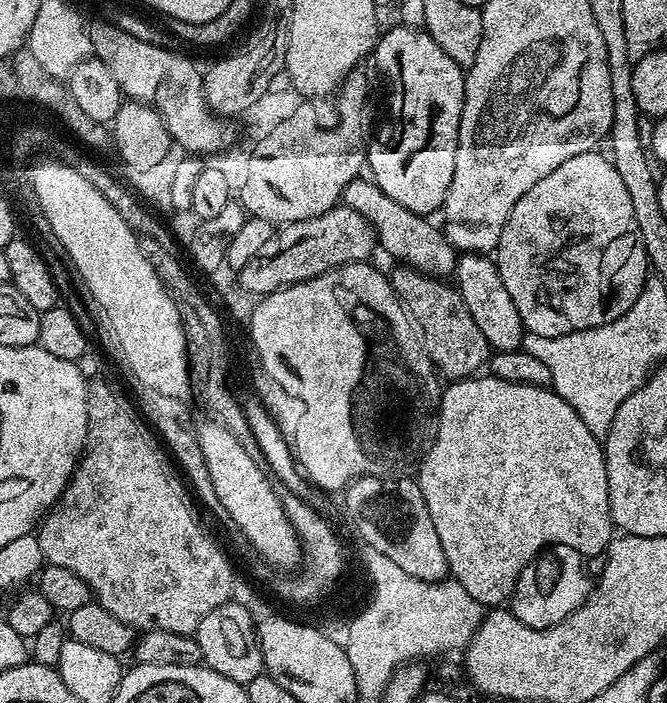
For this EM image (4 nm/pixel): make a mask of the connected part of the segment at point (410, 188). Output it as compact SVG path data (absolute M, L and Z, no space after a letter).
M395 27L390 29L389 32L387 29L377 39L374 49L376 68L384 75L384 80L388 83L388 109L385 110L384 117L381 118L380 125L376 128L376 133L373 136L371 133L370 139L367 141L366 168L370 173L371 179L375 180L377 186L382 190L382 194L390 194L390 198L394 198L394 202L399 202L402 206L406 206L406 210L414 210L414 214L431 217L433 215L432 212L439 213L443 209L444 199L450 190L450 182L454 182L454 158L458 154L458 130L460 129L460 115L464 105L464 78L466 72L465 69L456 65L454 58L449 58L442 51L442 46L438 46L438 42L434 42L434 38L430 38L428 32L419 28Z

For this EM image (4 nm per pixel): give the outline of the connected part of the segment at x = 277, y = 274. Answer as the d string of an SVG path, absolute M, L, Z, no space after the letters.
M337 206L318 218L306 218L302 222L277 227L272 233L270 242L254 258L250 258L250 262L246 262L244 268L239 269L238 283L245 293L263 298L280 288L289 288L291 284L306 282L318 274L326 274L343 264L367 261L371 257L368 255L374 250L377 251L377 248L376 231L372 228L370 221L362 218L362 214L354 210Z

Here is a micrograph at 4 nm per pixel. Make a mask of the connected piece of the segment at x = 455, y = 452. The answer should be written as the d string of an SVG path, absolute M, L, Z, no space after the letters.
M477 374L468 377L467 380L451 381L443 389L440 398L440 419L437 422L436 437L432 439L432 445L418 464L418 483L422 490L422 498L426 500L430 518L434 520L434 527L438 530L438 539L445 551L451 579L461 583L463 589L483 606L500 606L511 601L522 570L543 549L553 544L561 544L578 550L585 558L596 556L599 552L601 555L607 549L608 543L614 539L605 455L601 441L596 440L594 434L590 434L590 430L586 430L586 422L582 422L582 418L578 418L578 414L574 414L571 406L552 391L551 387L539 388L529 384L502 382L502 378L491 374Z

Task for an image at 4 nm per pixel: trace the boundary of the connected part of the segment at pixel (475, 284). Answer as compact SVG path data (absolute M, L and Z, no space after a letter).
M463 253L456 261L454 284L466 302L466 310L470 310L470 318L474 318L478 330L482 330L492 352L518 350L522 347L526 331L522 314L518 314L518 306L514 306L514 298L510 298L510 293L506 291L502 274L498 274L495 259L491 255Z

